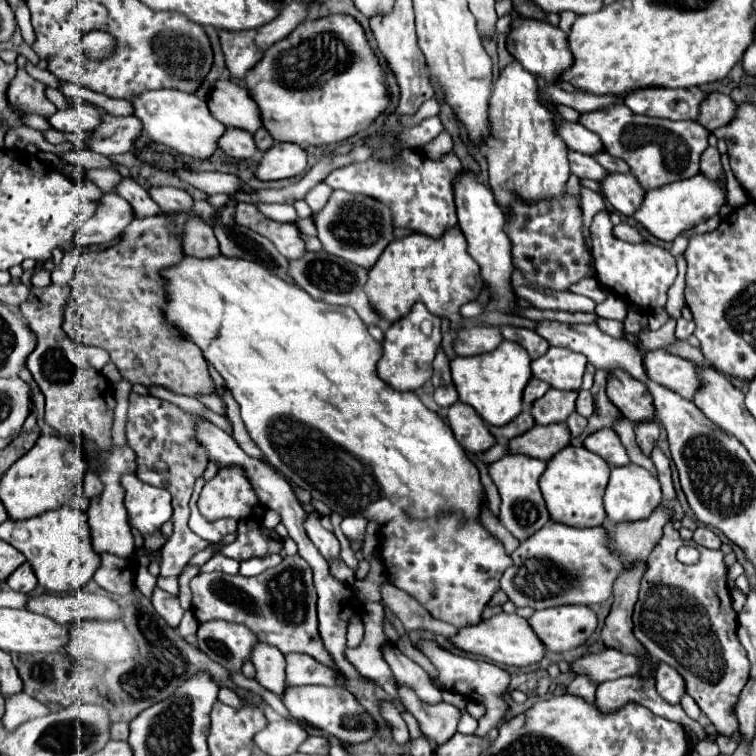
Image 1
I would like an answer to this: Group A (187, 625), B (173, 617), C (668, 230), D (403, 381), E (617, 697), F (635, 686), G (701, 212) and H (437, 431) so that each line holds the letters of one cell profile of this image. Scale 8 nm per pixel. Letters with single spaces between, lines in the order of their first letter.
A
B
C G
D
E F
H

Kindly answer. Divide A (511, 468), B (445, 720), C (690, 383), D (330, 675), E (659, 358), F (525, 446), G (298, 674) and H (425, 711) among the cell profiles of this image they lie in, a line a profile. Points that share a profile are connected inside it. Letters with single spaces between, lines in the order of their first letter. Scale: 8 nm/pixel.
A
B H
C E
D G
F

